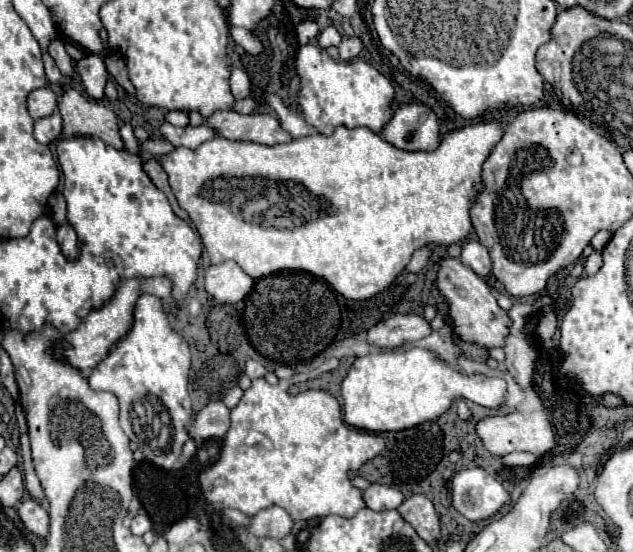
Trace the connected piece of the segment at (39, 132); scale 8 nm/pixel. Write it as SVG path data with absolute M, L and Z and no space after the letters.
M54 111L50 117L38 119L34 123L34 137L40 143L50 143L50 141L58 139L60 133L62 133L62 117L58 111Z

